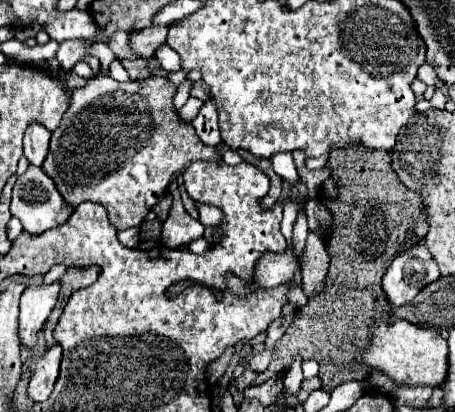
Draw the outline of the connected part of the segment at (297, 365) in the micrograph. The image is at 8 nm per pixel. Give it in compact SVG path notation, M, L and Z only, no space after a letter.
M295 356L293 366L287 370L287 374L285 374L285 378L283 378L285 388L287 388L287 390L291 390L291 394L295 394L295 392L299 390L299 384L301 384L301 380L303 380L303 374L301 374L301 364L303 364L301 356Z

